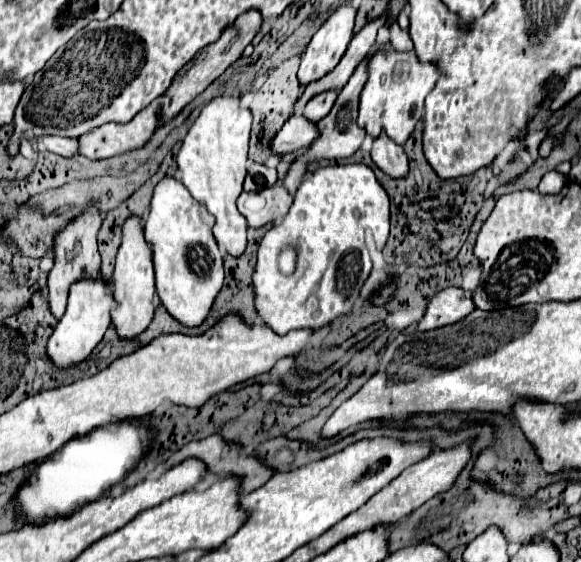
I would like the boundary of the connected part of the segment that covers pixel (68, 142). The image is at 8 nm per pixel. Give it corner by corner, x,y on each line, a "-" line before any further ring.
42,137
42,143
48,151
60,153
64,157
70,157
72,153
76,153
76,141
70,137

